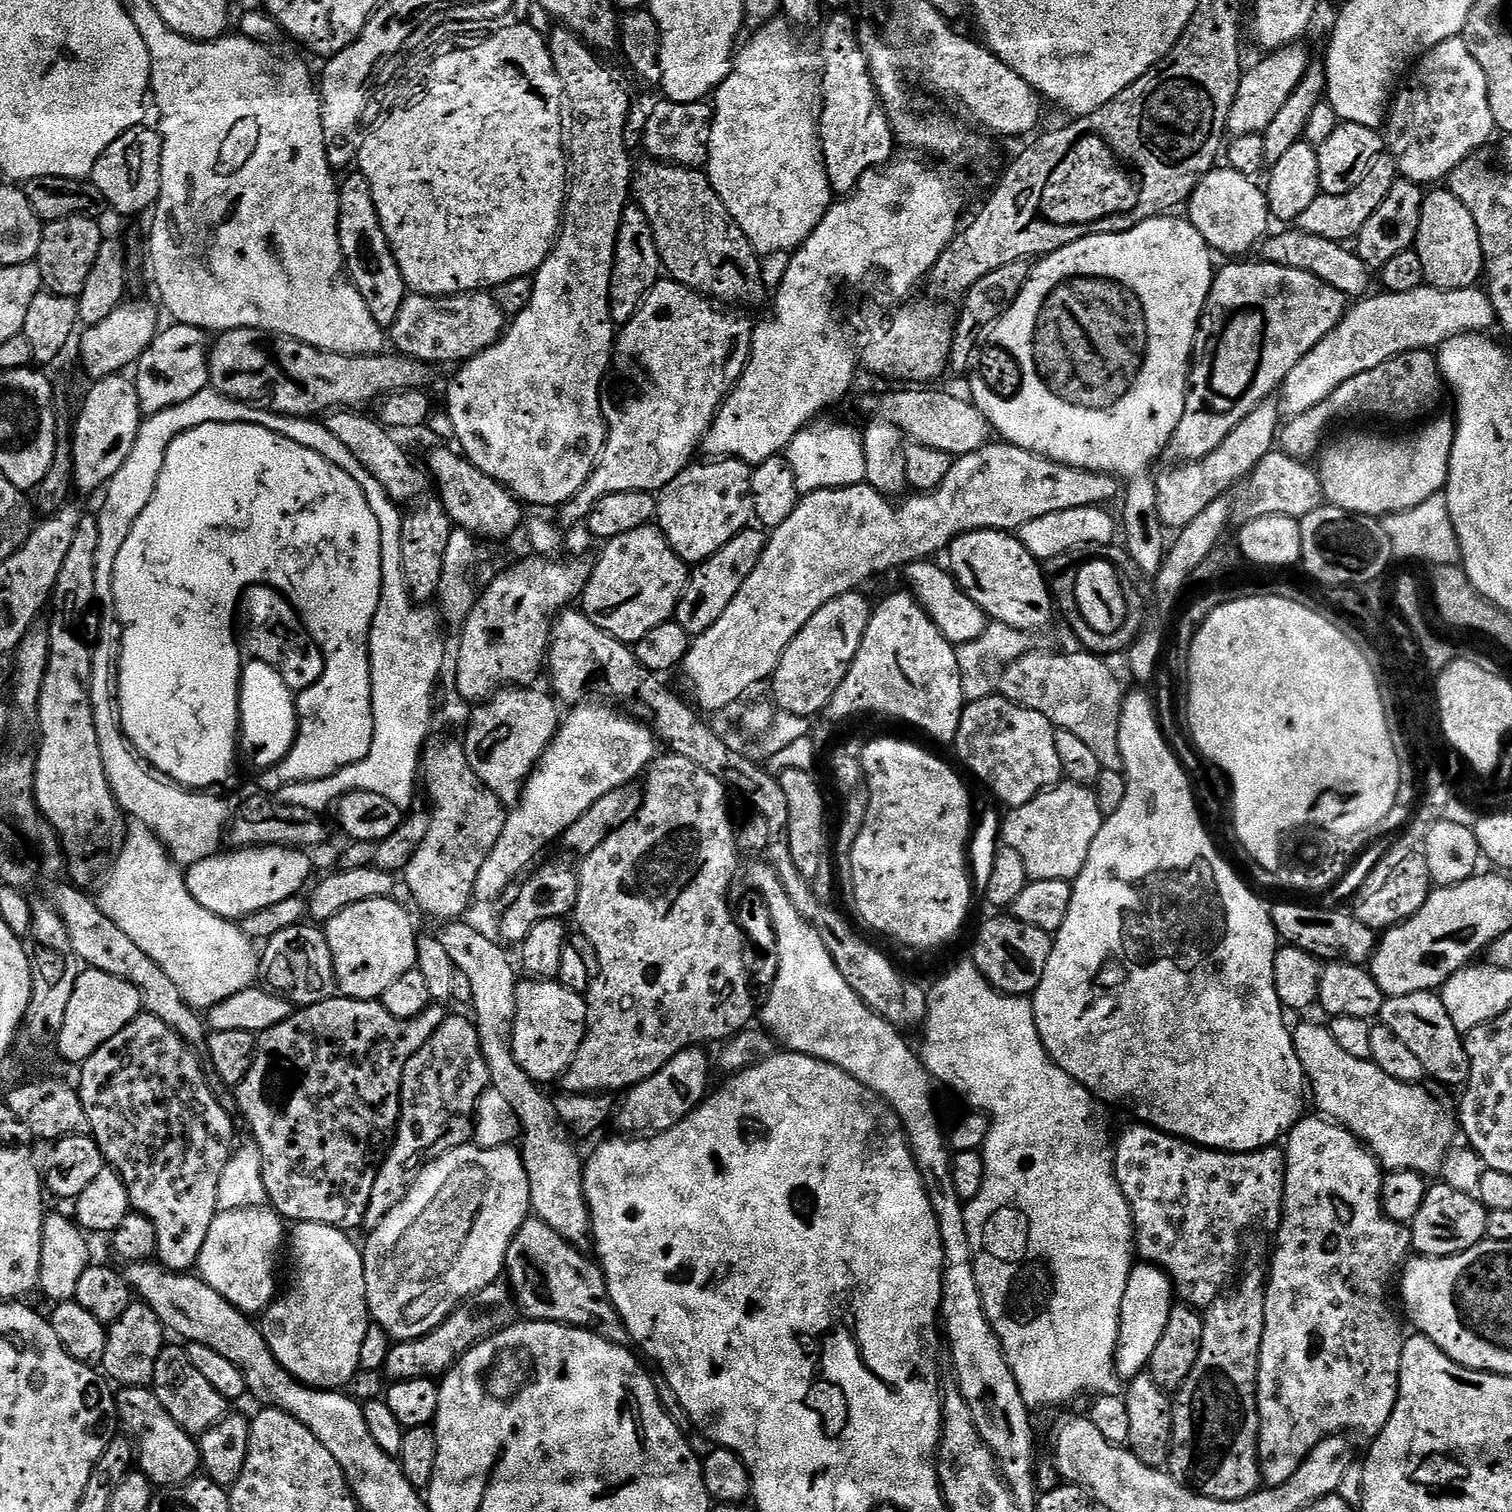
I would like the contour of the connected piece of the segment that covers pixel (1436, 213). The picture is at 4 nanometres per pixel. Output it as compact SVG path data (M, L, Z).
M1432 190L1425 195L1414 245L1418 258L1422 258L1422 266L1426 266L1426 281L1431 287L1440 288L1443 292L1475 288L1485 275L1478 226L1474 226L1470 210L1462 206L1460 199L1451 190L1436 191L1440 190Z

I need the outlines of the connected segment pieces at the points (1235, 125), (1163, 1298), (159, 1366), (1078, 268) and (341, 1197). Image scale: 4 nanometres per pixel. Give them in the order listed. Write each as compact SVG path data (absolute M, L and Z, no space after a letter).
M1295 42L1269 51L1265 60L1260 60L1252 69L1245 71L1240 78L1238 94L1234 98L1234 106L1230 106L1228 132L1233 137L1249 136L1251 132L1263 133L1270 122L1274 122L1278 110L1282 110L1286 98L1294 94L1294 86L1302 82L1310 63L1310 55L1303 48L1303 43Z
M1137 1263L1126 1282L1126 1294L1122 1294L1120 1333L1116 1343L1116 1374L1121 1381L1131 1382L1147 1369L1150 1358L1154 1358L1154 1349L1162 1342L1162 1334L1166 1334L1166 1322L1170 1322L1173 1307L1172 1277L1154 1264Z
M169 1343L162 1350L162 1354L158 1354L158 1363L154 1365L154 1378L150 1387L158 1402L162 1402L166 1414L170 1414L170 1418L174 1418L174 1422L178 1422L182 1430L186 1430L194 1438L199 1438L211 1428L217 1428L225 1416L229 1415L230 1402L225 1396L218 1394L218 1390L214 1390L210 1381L197 1370L194 1362L190 1362L187 1347L176 1344Z
M1176 214L1155 216L1153 220L1134 226L1129 232L1099 232L1096 236L1087 236L1062 250L1052 252L1039 261L1040 265L1032 268L1032 276L1026 282L1022 294L1012 303L1010 310L996 324L994 331L1020 356L1020 364L1024 364L1024 372L1028 372L1028 388L1024 388L1024 396L1016 400L1016 404L1004 404L1004 400L996 400L984 382L973 379L970 399L980 413L988 420L997 433L1000 432L1005 441L1018 446L1027 452L1033 452L1065 464L1071 468L1081 468L1091 472L1105 472L1117 478L1124 476L1140 476L1159 456L1165 455L1172 435L1176 432L1178 422L1182 422L1182 414L1186 410L1190 379L1188 380L1188 363L1192 360L1192 347L1196 344L1196 331L1200 328L1200 319L1204 316L1204 308L1209 307L1208 295L1212 290L1214 253L1208 247L1206 238L1198 234L1192 221L1187 218L1179 220Z
M337 994L330 1000L319 1000L316 1004L301 1007L286 1022L266 1030L258 1040L256 1058L250 1068L250 1074L235 1089L236 1100L240 1103L240 1112L248 1119L252 1127L251 1139L260 1147L262 1154L262 1178L266 1182L268 1204L279 1212L288 1222L309 1224L318 1222L326 1226L334 1226L345 1230L360 1228L366 1218L366 1210L370 1206L370 1194L374 1190L374 1178L378 1174L380 1164L388 1155L392 1141L396 1138L396 1130L400 1122L402 1111L402 1093L404 1090L404 1071L406 1062L426 1046L428 1039L442 1026L446 1019L443 1007L433 1006L427 1008L418 1018L399 1020L386 1010L380 1000L352 1000L349 996Z

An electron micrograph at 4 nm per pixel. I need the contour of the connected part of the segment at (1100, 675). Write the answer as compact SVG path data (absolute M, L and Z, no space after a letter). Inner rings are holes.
M1029 650L1021 660L1003 665L1000 684L998 680L999 695L1023 708L1038 710L1057 730L1078 734L1105 761L1116 760L1121 755L1120 708L1124 705L1125 693L1120 692L1115 674L1101 657L1087 650L1079 651L1051 656L1048 652Z

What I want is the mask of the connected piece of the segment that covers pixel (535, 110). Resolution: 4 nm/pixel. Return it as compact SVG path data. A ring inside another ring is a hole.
M517 22L512 27L512 32L500 32L500 36L496 36L496 40L488 40L484 48L472 48L472 52L456 52L456 56L444 56L444 60L436 60L436 64L428 68L428 88L420 92L420 100L416 100L412 108L396 112L396 116L392 116L388 124L371 129L361 139L358 170L364 175L366 182L370 182L370 194L374 198L382 230L402 270L404 283L413 293L421 296L460 296L463 292L494 290L514 278L532 276L540 271L560 238L564 206L570 187L563 100L564 90L554 70L545 33L532 29L527 22Z

